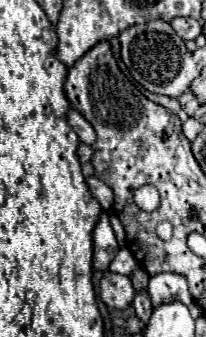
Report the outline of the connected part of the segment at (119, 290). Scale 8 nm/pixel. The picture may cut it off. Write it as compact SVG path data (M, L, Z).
M106 271L100 281L99 297L109 308L122 310L134 299L134 287L128 277Z

